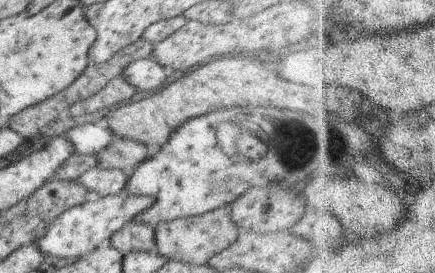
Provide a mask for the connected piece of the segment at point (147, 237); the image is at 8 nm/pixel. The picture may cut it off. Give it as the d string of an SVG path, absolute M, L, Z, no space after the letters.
M125 223L111 235L110 243L123 255L133 251L154 250L156 246L154 228L145 223Z

